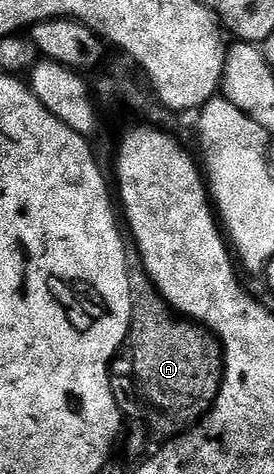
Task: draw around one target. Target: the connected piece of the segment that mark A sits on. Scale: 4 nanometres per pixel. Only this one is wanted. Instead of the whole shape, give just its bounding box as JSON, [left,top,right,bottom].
[127,265,223,441]

